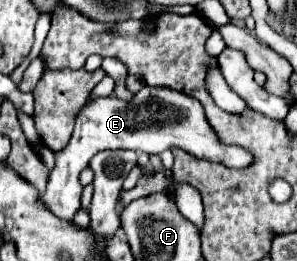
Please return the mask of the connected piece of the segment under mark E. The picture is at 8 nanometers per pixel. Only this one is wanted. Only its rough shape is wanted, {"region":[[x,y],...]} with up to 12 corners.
{"region":[[143,86],[131,100],[91,98],[57,152],[41,202],[81,208],[79,172],[101,150],[179,148],[243,170],[197,98]]}

